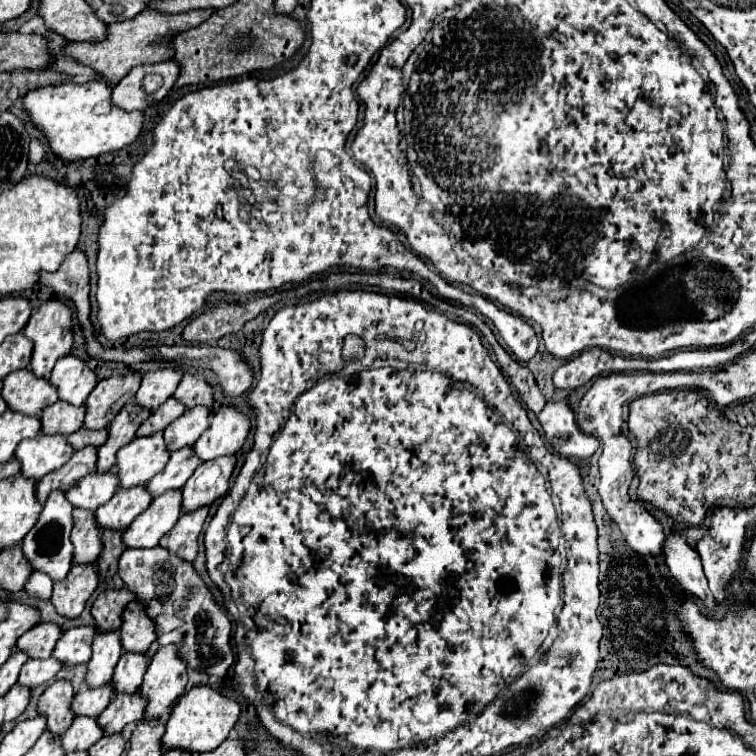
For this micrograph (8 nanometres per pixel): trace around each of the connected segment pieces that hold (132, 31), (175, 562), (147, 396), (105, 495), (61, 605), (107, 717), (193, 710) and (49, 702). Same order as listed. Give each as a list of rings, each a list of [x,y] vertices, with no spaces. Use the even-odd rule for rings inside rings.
[[[143,10],[133,20],[125,20],[119,24],[107,26],[107,38],[101,42],[67,42],[63,46],[63,54],[73,58],[75,62],[91,68],[97,72],[99,78],[107,80],[111,86],[117,84],[129,70],[141,64],[157,64],[163,60],[169,60],[173,56],[173,50],[169,48],[169,42],[175,34],[181,30],[189,30],[205,22],[213,10],[191,10],[185,14],[159,14],[153,10]]]
[[[155,546],[155,548],[149,548],[149,550],[125,550],[119,558],[117,574],[125,582],[125,588],[135,594],[135,600],[143,604],[143,608],[149,614],[151,620],[155,620],[157,616],[167,616],[167,620],[177,620],[177,630],[161,634],[161,646],[175,644],[181,658],[185,658],[185,662],[191,670],[203,672],[207,676],[221,676],[221,678],[227,674],[229,666],[235,660],[235,656],[231,652],[231,646],[229,646],[229,642],[231,642],[231,622],[229,622],[229,616],[227,616],[225,608],[221,608],[213,600],[211,592],[207,590],[205,582],[195,572],[193,564],[189,564],[189,562],[177,558],[177,556],[171,556],[161,546]]]
[[[155,370],[143,376],[141,388],[135,394],[135,402],[147,410],[157,410],[157,406],[165,404],[171,396],[173,390],[181,382],[181,370]]]
[[[113,472],[107,474],[89,474],[81,478],[71,490],[65,492],[65,498],[71,506],[95,512],[101,504],[109,502],[111,496],[117,492],[117,478]]]
[[[95,564],[73,566],[69,574],[53,588],[51,602],[57,614],[69,620],[79,618],[97,584],[99,584],[99,578],[97,578]]]
[[[117,694],[113,702],[97,716],[97,724],[103,734],[121,734],[125,724],[139,722],[143,718],[143,710],[145,700],[139,694]]]
[[[209,686],[191,688],[179,702],[173,706],[173,712],[165,724],[165,734],[161,738],[161,750],[187,750],[191,753],[202,753],[215,750],[225,742],[233,724],[239,718],[239,704]]]
[[[67,680],[53,682],[41,694],[37,712],[39,712],[39,716],[47,718],[49,732],[55,732],[61,736],[71,726],[71,722],[73,722],[73,714],[69,710],[71,700],[73,700],[73,688],[71,688],[71,682],[67,682]]]

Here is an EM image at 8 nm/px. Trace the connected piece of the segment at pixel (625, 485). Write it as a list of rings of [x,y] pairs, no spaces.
[[[617,434],[617,436],[606,435],[599,441],[601,445],[601,458],[599,458],[599,472],[601,472],[601,484],[599,484],[599,496],[601,502],[609,514],[609,518],[619,526],[625,542],[633,552],[641,556],[659,556],[661,554],[661,544],[665,542],[665,532],[663,526],[639,504],[629,500],[629,484],[633,480],[633,446],[627,440],[627,436]]]

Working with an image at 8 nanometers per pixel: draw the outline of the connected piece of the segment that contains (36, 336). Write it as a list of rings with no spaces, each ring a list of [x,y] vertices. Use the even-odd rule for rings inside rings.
[[[49,300],[43,306],[39,306],[33,316],[29,318],[27,326],[23,328],[23,334],[33,342],[33,356],[31,356],[31,364],[29,370],[37,376],[37,378],[47,378],[55,366],[55,362],[59,358],[63,358],[65,354],[71,352],[71,344],[73,344],[73,314],[69,310],[67,304],[63,304],[61,300]]]

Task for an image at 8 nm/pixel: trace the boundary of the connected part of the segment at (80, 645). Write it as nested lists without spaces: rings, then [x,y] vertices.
[[[75,626],[69,628],[57,640],[53,650],[53,658],[57,658],[65,668],[87,664],[91,658],[91,642],[95,638],[95,626]]]

